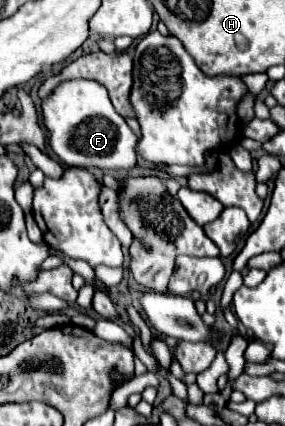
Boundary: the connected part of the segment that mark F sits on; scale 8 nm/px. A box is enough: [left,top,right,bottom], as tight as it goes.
[42,79,138,169]

